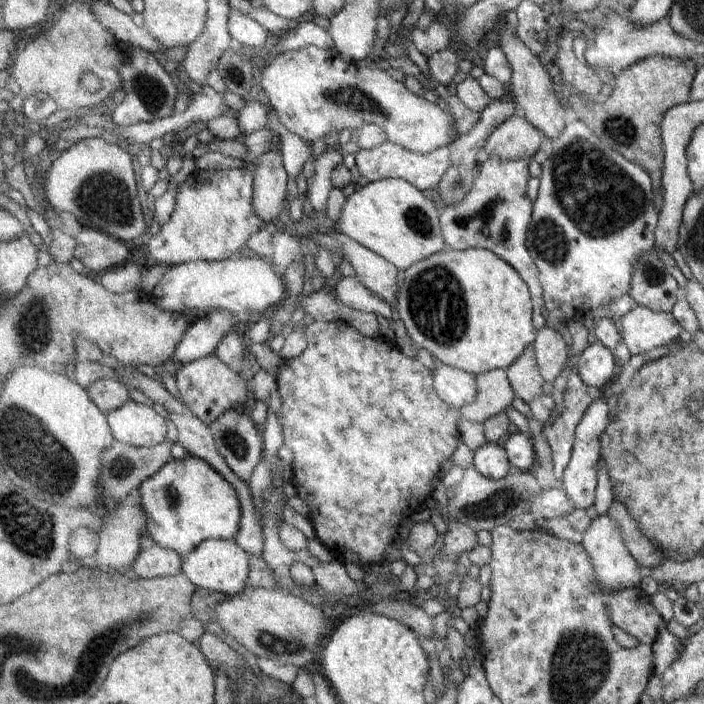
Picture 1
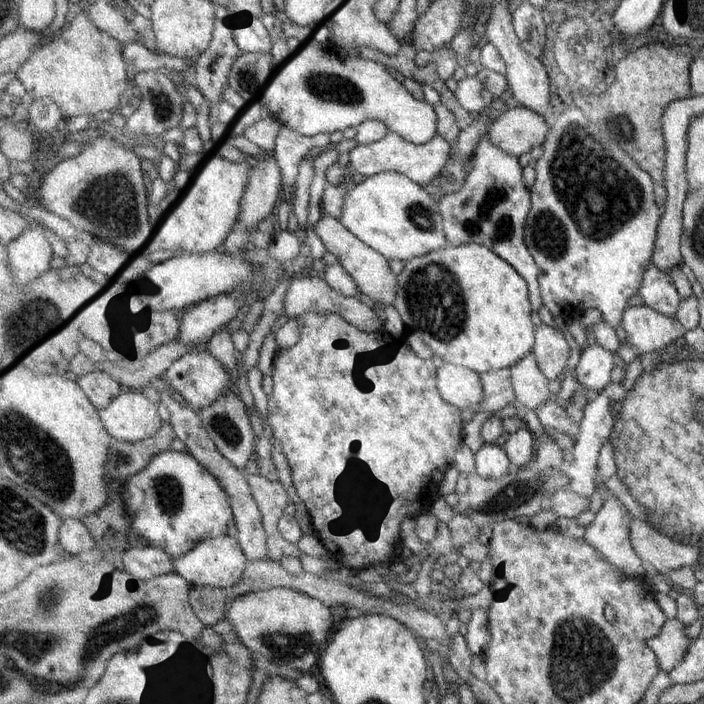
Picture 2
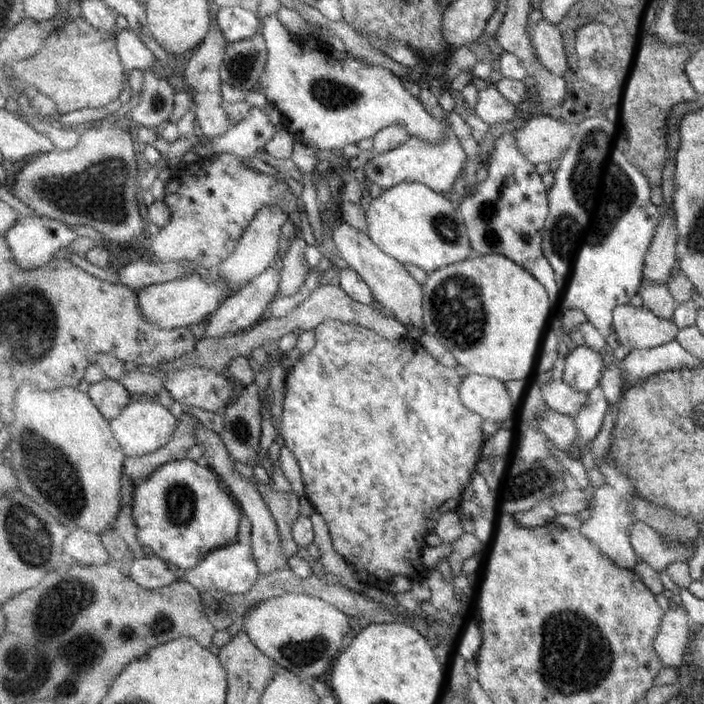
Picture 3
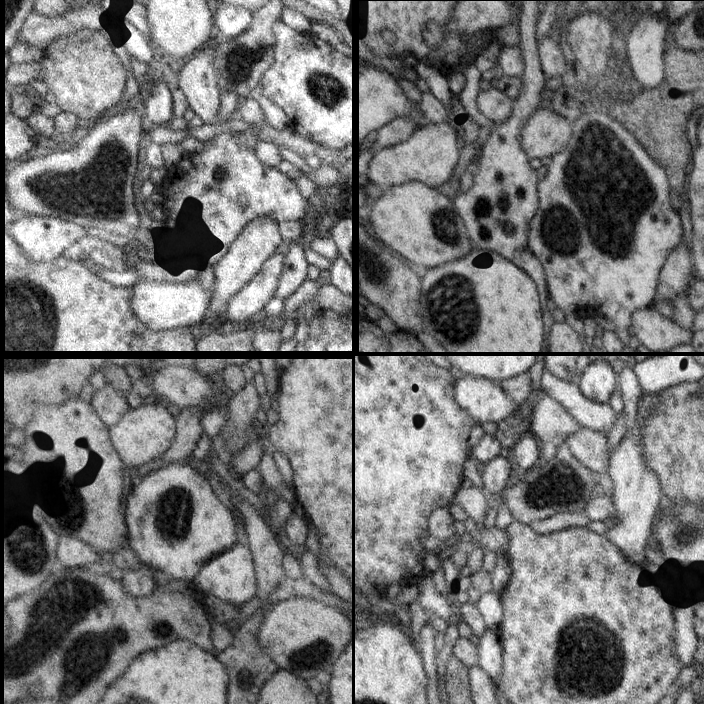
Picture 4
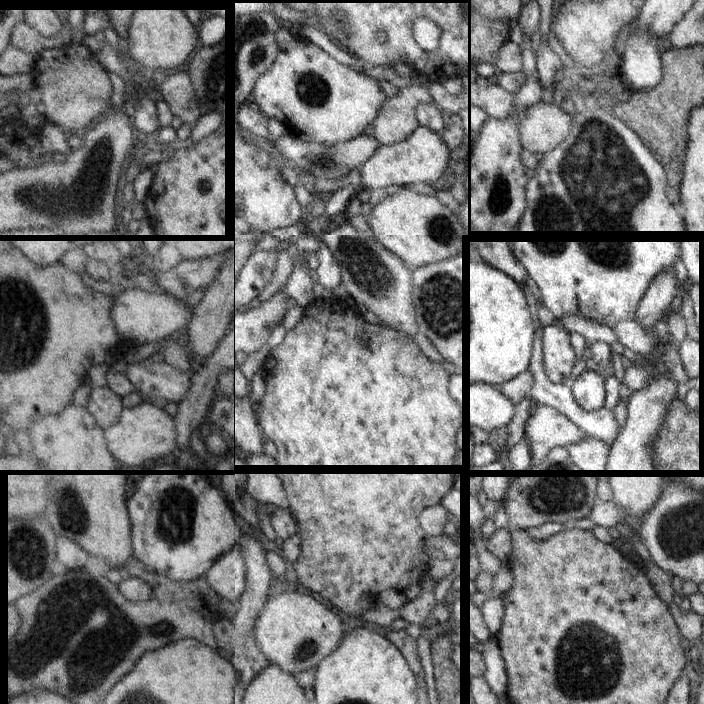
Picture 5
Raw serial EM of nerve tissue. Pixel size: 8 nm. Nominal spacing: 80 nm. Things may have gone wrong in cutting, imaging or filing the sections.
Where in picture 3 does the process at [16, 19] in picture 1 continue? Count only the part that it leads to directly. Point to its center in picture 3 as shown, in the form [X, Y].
[40, 5]

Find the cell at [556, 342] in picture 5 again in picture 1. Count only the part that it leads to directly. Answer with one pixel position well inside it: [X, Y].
[554, 355]

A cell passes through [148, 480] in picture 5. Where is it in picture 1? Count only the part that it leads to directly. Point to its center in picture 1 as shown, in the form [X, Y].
[188, 502]

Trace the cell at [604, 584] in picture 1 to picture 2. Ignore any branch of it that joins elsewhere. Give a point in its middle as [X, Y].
[610, 534]

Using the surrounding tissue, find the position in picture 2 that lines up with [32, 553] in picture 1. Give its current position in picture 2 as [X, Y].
[25, 546]

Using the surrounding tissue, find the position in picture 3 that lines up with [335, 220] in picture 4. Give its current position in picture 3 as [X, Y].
[338, 223]

